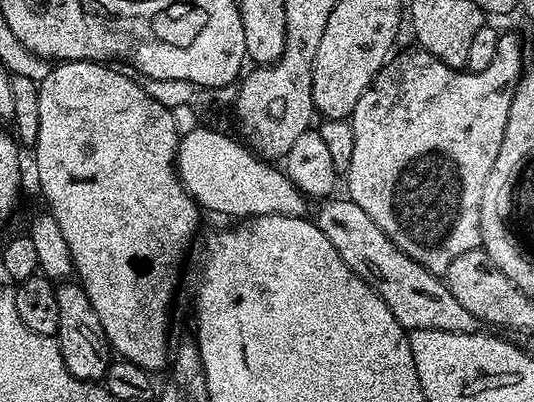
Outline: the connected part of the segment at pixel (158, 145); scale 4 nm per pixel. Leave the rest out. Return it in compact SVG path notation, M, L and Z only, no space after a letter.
M64 61L55 64L43 81L38 82L40 95L40 135L32 147L34 165L38 168L38 185L42 188L42 197L50 204L49 216L56 219L60 231L64 234L64 243L72 255L74 273L83 291L88 295L96 315L100 315L100 327L104 327L106 342L121 360L131 361L147 371L165 370L172 353L170 345L170 300L174 297L174 288L178 285L178 264L186 257L186 248L194 241L198 233L198 213L200 206L190 197L182 182L178 180L178 171L174 163L174 154L178 152L180 128L174 122L175 114L168 106L162 106L148 93L145 84L133 81L129 72L100 61Z

